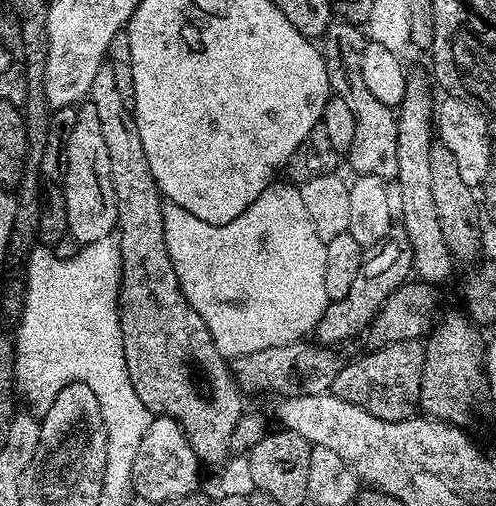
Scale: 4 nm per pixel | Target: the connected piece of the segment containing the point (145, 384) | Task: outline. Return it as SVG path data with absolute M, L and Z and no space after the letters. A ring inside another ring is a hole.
M103 62L96 70L88 102L96 106L104 142L108 146L108 162L112 162L112 186L116 190L118 207L116 239L122 259L122 291L118 293L118 306L122 314L122 345L124 362L128 366L128 378L132 380L140 402L144 402L151 414L172 418L182 427L192 450L203 465L221 465L231 455L234 431L244 415L243 393L234 381L227 357L222 356L220 350L216 350L212 334L208 334L208 326L204 326L204 318L200 318L200 314L192 310L180 290L174 263L164 242L164 200L152 178L152 170L148 170L148 158L144 158L144 146L140 142L140 130L136 130L136 118L131 105L126 104L124 98L120 98L116 74L112 74L109 63Z

